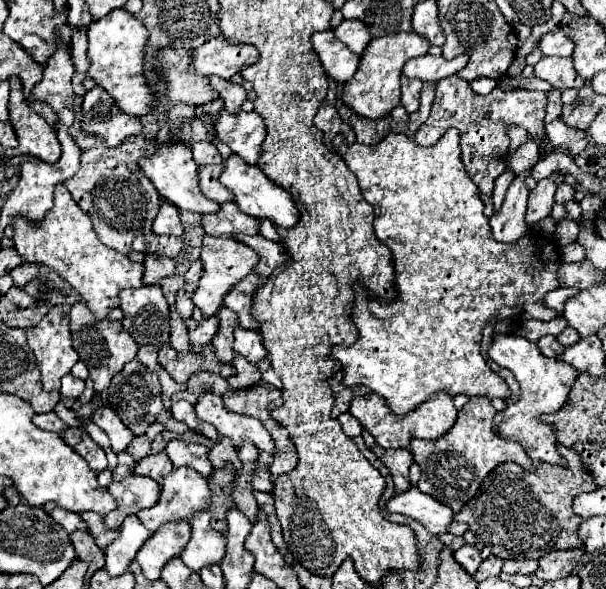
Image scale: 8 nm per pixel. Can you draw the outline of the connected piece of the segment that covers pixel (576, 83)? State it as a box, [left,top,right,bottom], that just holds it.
[535,56,585,92]

